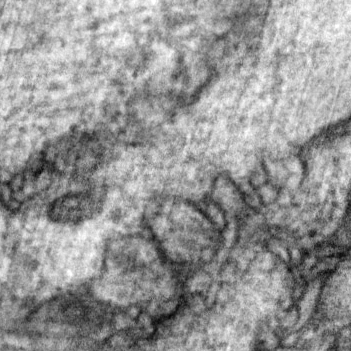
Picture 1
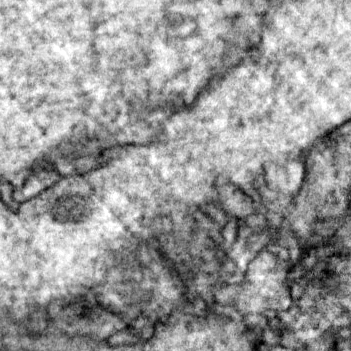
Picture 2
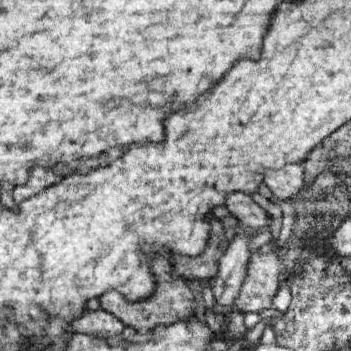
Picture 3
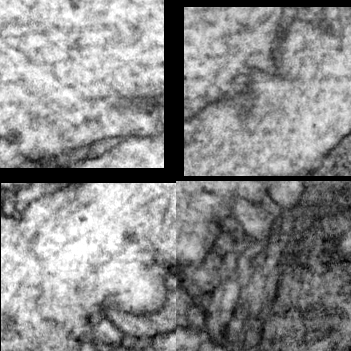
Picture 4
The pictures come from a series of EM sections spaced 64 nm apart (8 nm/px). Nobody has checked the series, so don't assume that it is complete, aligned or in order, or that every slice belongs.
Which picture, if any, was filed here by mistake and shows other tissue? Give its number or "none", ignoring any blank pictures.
none

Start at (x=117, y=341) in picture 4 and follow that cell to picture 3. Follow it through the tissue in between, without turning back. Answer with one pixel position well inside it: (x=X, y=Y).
(x=100, y=323)

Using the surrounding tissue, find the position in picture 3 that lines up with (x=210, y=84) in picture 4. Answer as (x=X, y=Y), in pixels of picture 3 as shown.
(x=202, y=77)

